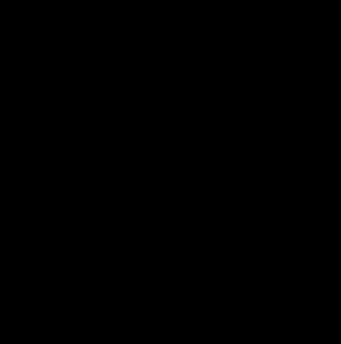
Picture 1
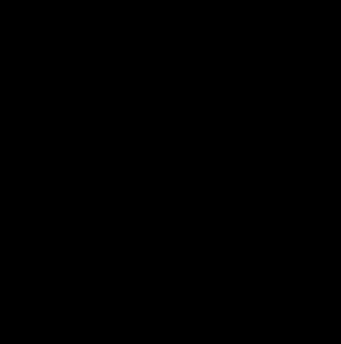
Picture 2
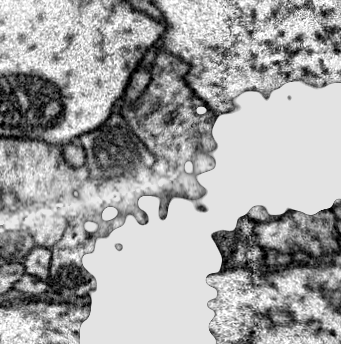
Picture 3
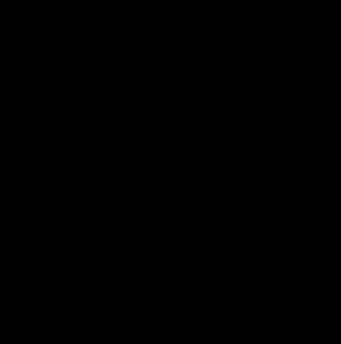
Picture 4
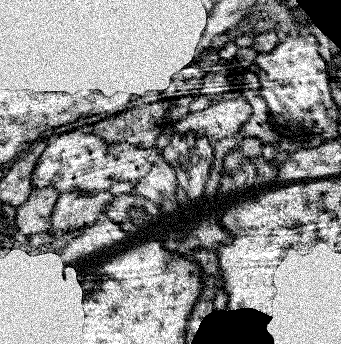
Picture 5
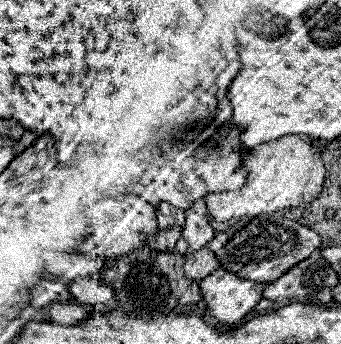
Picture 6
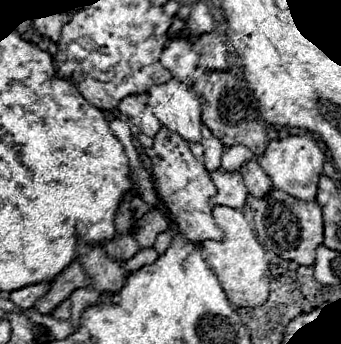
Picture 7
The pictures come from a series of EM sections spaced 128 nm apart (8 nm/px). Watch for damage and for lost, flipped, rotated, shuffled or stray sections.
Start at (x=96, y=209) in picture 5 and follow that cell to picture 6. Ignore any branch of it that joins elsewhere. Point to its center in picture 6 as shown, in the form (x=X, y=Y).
(x=197, y=266)

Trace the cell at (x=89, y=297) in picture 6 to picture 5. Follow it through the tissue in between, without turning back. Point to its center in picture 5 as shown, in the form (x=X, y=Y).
(x=177, y=81)

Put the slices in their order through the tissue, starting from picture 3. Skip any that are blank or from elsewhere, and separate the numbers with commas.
3, 5, 7, 6

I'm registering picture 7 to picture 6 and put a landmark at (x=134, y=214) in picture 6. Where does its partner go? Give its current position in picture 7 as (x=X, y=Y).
(x=183, y=125)

